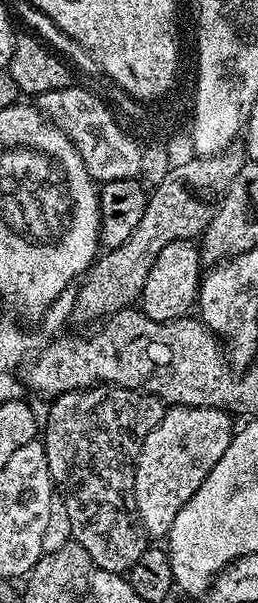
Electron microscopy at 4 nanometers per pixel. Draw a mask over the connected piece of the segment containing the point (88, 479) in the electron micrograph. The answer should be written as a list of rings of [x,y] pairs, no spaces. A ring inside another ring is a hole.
[[[99,384],[92,388],[84,388],[80,392],[69,392],[57,397],[51,404],[54,405],[51,406],[46,420],[44,416],[44,443],[46,446],[46,457],[48,458],[48,470],[50,471],[50,477],[54,480],[57,491],[60,493],[60,504],[66,507],[66,520],[70,523],[71,534],[74,535],[71,536],[73,543],[84,546],[84,550],[88,550],[90,562],[94,568],[103,568],[109,572],[119,574],[129,573],[130,568],[136,566],[136,558],[140,558],[140,554],[144,554],[144,550],[148,546],[148,537],[136,510],[134,464],[138,460],[144,438],[148,438],[151,430],[162,421],[167,405],[163,404],[157,396],[150,396],[146,392],[137,392],[131,388],[119,388],[117,384]]]

